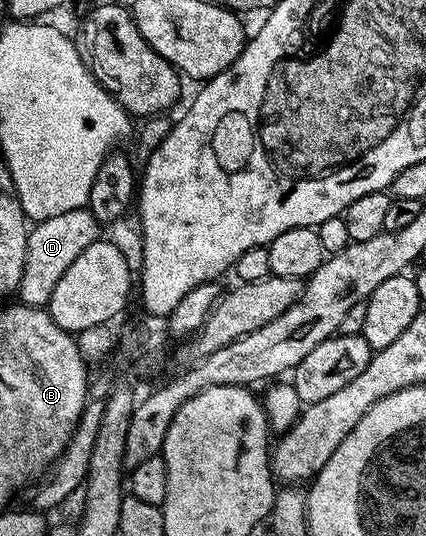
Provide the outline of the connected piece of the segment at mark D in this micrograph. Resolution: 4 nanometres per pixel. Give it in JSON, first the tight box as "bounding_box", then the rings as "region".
{"bounding_box":[16,207,102,308],"region":[[[87,207],[65,211],[64,214],[51,213],[35,223],[29,234],[24,273],[16,293],[19,301],[34,308],[47,307],[52,291],[56,290],[56,285],[64,276],[64,271],[68,270],[72,262],[92,242],[101,237],[100,231],[102,225]]]}

